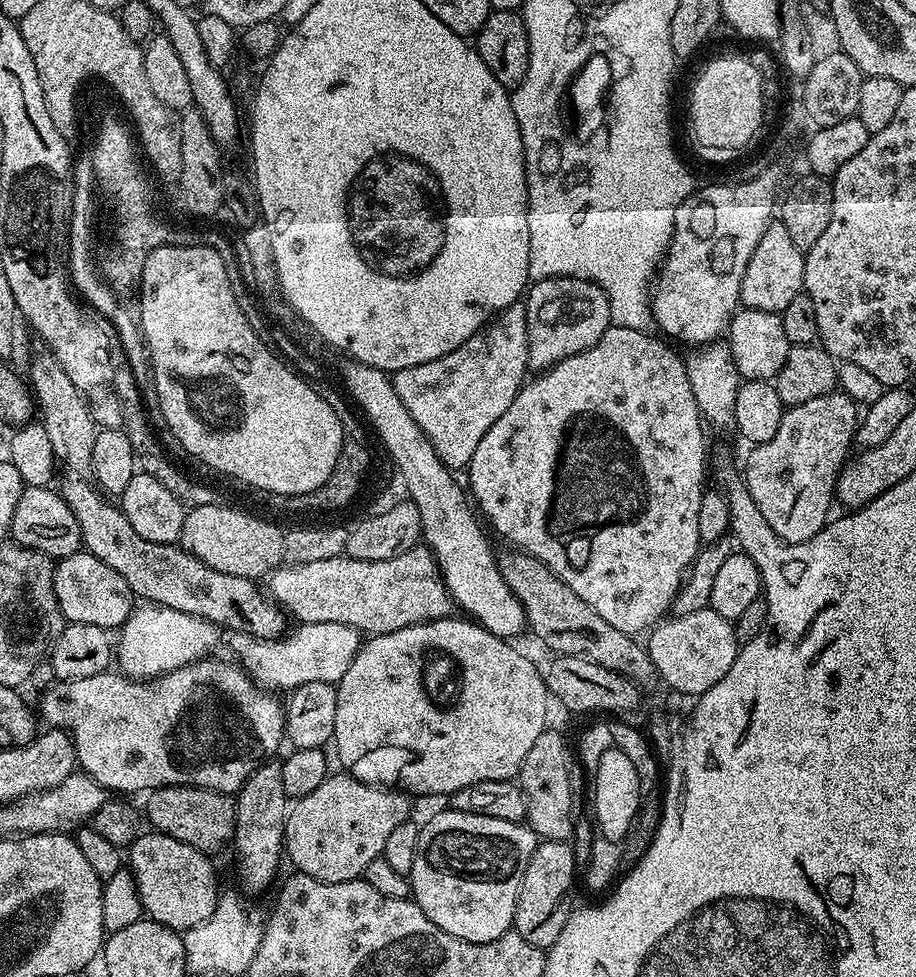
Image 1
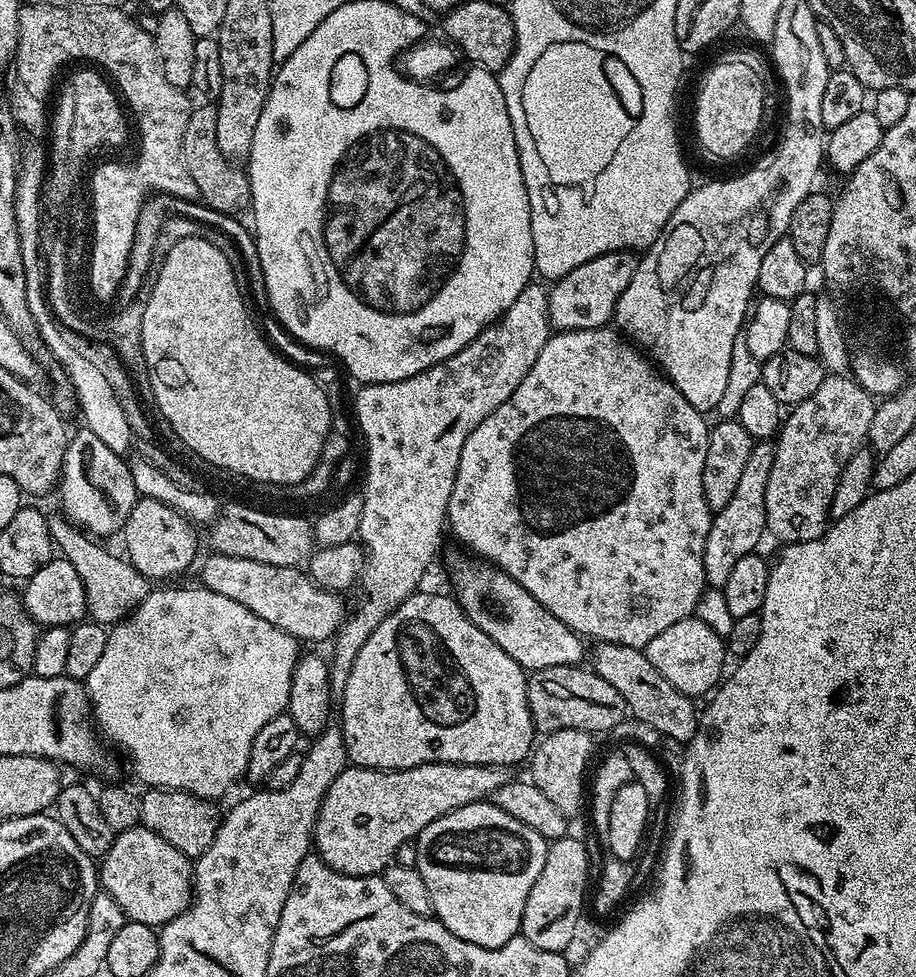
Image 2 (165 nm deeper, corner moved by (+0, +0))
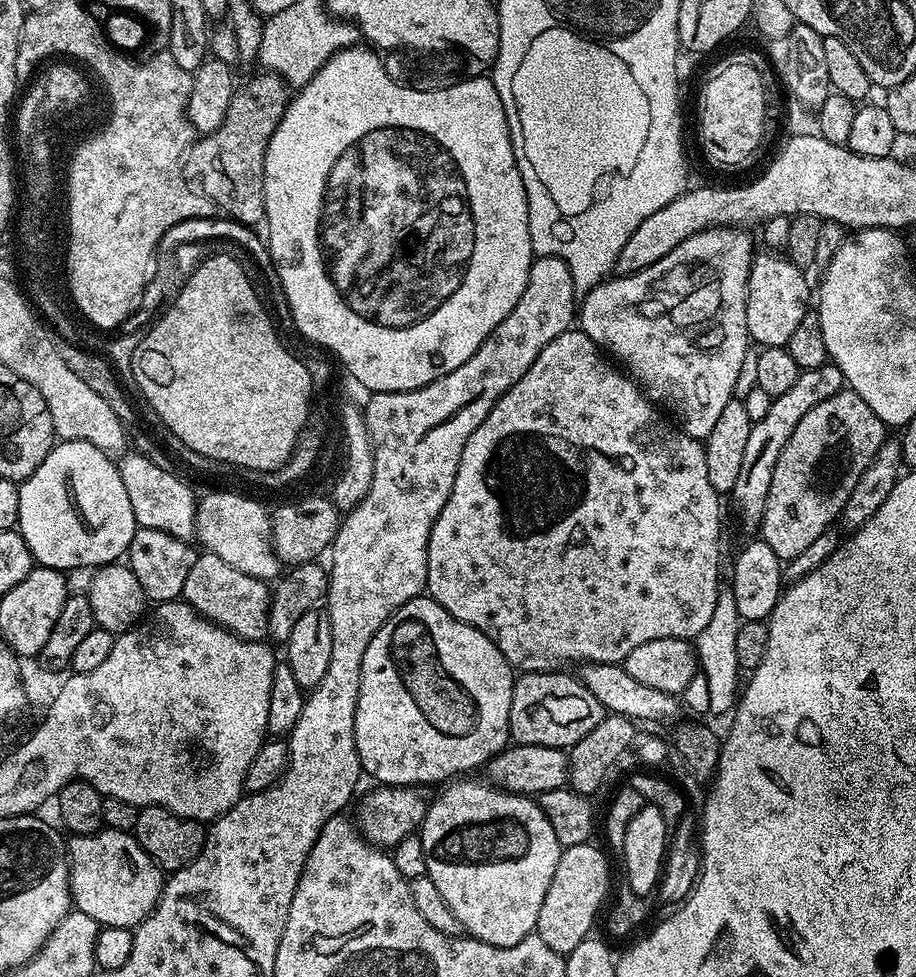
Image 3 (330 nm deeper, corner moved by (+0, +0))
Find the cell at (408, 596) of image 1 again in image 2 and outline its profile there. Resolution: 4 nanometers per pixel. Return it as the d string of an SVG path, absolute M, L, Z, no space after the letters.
M208 554L199 565L200 580L203 587L222 594L233 602L246 606L250 614L266 618L270 626L278 626L296 641L328 640L335 637L337 630L344 624L346 607L345 597L339 592L319 588L308 577L307 571L299 567L270 566L266 562L250 562L250 558L230 558L219 554Z

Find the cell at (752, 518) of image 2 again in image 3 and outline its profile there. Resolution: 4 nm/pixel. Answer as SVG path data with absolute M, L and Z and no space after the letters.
M829 362L817 368L803 369L798 382L794 382L786 394L772 397L768 413L753 423L746 450L742 453L738 482L734 482L734 490L730 493L730 500L736 503L736 512L746 527L752 530L760 527L760 519L766 510L766 494L770 494L770 478L774 478L774 466L778 466L778 458L782 455L782 450L786 450L786 442L790 442L790 434L794 434L794 426L798 426L802 417L809 410L814 410L818 402L834 398L834 394L841 392L844 387L844 375L836 364Z

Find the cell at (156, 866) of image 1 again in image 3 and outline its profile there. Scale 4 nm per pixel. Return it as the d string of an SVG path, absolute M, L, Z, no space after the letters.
M104 828L89 836L72 836L67 841L68 873L70 874L70 894L75 911L90 914L106 928L131 928L142 923L160 901L160 891L166 883L165 873L156 864L146 850L137 842L132 832L119 832L113 828Z

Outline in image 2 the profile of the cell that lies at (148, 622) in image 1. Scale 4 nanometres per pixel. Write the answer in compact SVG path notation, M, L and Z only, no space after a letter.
M160 586L152 590L147 598L138 607L133 609L131 613L120 623L111 625L108 637L106 638L106 651L102 653L102 658L98 661L94 670L90 670L86 681L86 695L88 703L92 707L92 719L95 727L98 729L99 735L103 737L109 745L117 744L122 751L128 755L128 760L132 763L132 772L138 779L148 788L169 788L170 790L178 790L179 792L189 792L203 800L219 801L219 796L224 796L236 784L239 776L243 777L248 771L248 759L250 758L250 746L254 742L258 730L262 730L262 726L266 726L266 722L270 722L270 718L274 718L278 713L285 711L288 707L288 699L290 698L290 682L294 674L294 666L302 655L301 645L290 634L286 634L282 630L278 630L278 626L270 626L270 622L266 622L266 618L258 618L258 614L250 614L250 610L246 610L246 606L241 606L238 602L233 602L231 598L226 598L222 594L214 594L214 590L203 586L195 586L196 588L172 588L176 586Z

